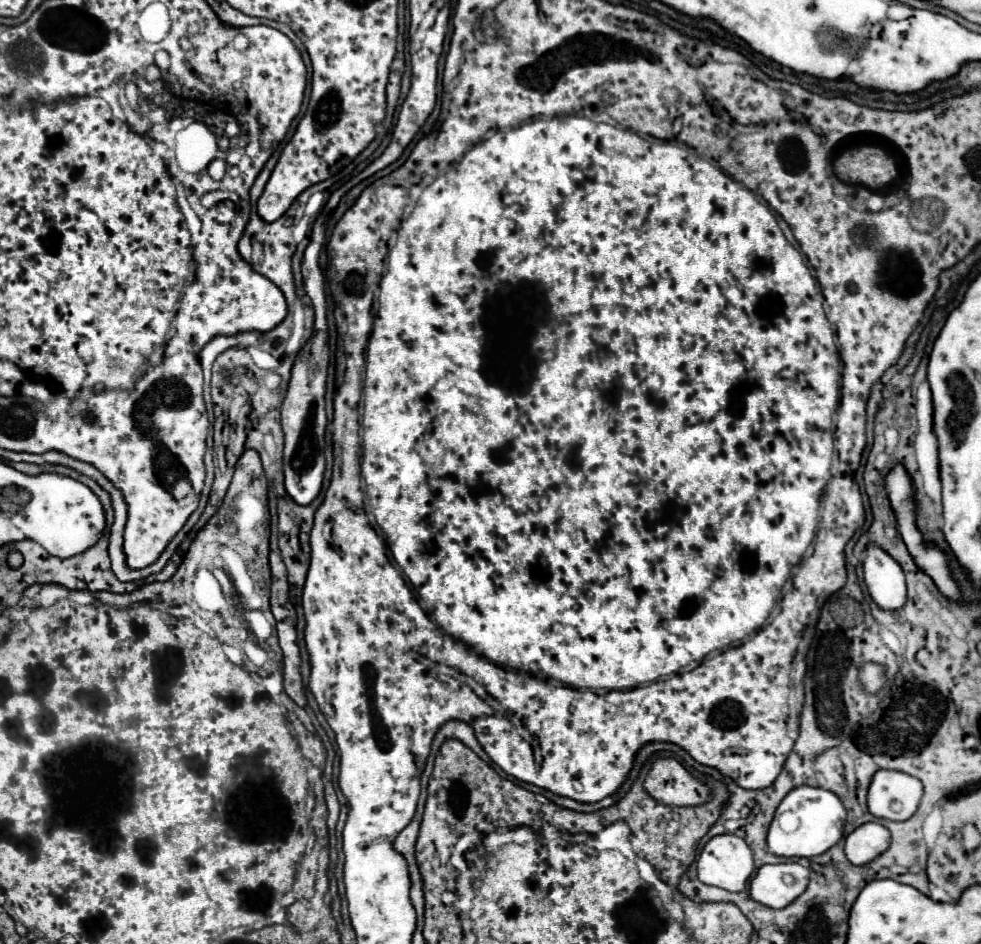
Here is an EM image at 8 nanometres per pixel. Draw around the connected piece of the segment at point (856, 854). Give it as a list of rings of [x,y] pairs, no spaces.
[[[866,822],[846,836],[846,858],[856,866],[864,866],[880,856],[888,846],[888,828],[878,822]]]

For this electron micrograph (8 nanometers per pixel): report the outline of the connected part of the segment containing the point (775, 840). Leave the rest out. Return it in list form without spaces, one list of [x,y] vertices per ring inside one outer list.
[[[800,786],[794,788],[778,806],[768,830],[768,848],[774,856],[784,858],[812,858],[830,850],[844,832],[846,810],[840,798],[824,788]]]

